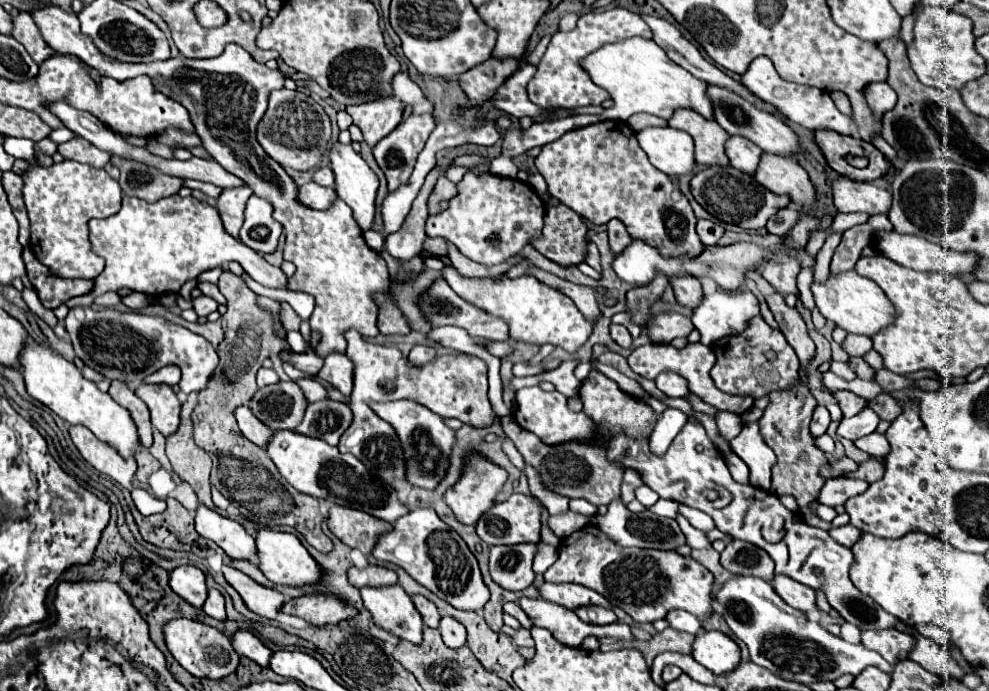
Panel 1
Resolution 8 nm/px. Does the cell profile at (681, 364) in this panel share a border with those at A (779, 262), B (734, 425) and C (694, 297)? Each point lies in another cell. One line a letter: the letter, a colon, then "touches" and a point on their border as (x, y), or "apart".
A: apart
B: touches (730, 411)
C: apart

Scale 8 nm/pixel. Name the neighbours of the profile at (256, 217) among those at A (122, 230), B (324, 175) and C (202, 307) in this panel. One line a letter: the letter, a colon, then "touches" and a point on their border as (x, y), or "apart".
A: touches (250, 247)
B: apart
C: apart

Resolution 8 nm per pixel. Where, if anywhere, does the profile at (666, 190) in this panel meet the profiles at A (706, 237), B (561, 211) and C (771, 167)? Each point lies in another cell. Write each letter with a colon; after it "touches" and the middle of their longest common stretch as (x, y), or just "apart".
A: touches (698, 234)
B: touches (572, 210)
C: apart

